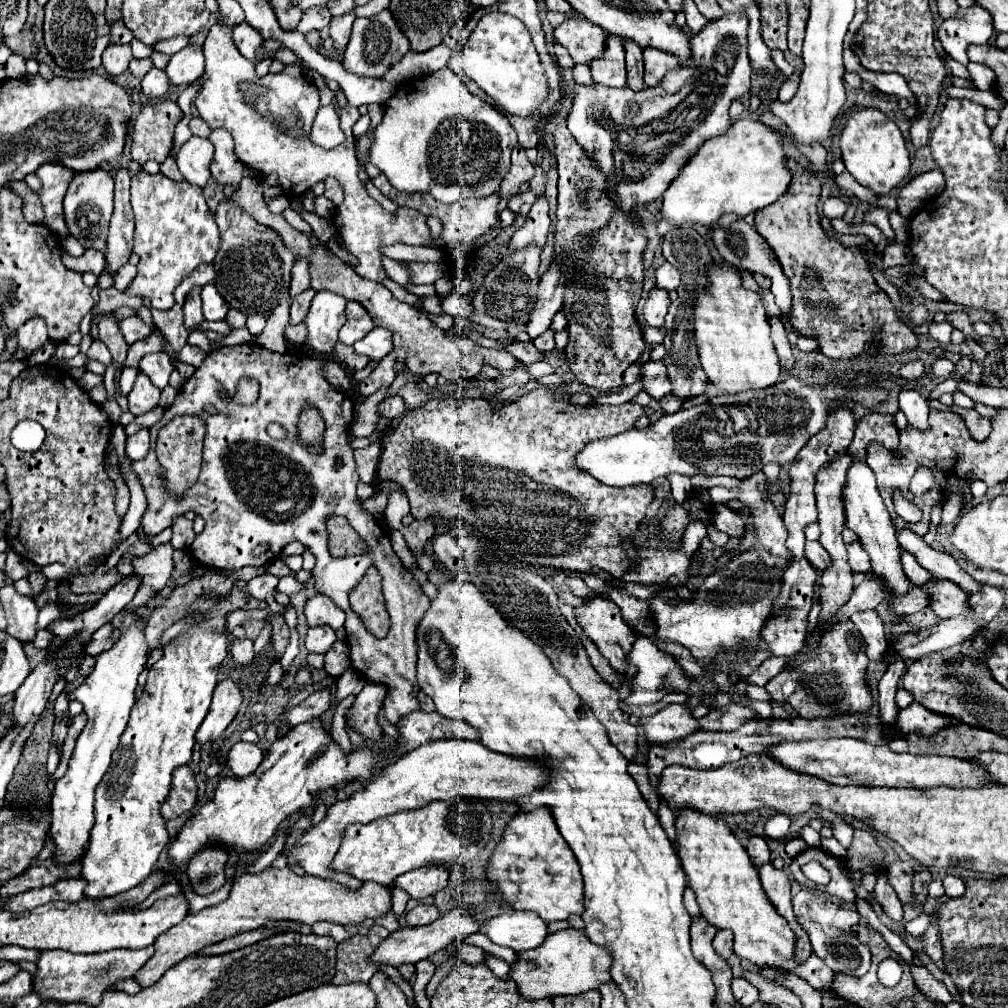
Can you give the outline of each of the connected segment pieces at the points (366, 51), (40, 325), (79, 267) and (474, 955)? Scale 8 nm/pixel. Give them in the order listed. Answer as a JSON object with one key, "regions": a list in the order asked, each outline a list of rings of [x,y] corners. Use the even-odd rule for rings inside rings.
{"regions":[[[[388,10],[372,16],[372,18],[356,18],[352,26],[352,38],[346,48],[346,70],[358,76],[382,78],[388,68],[398,64],[402,56],[410,50],[408,40],[396,26],[392,14]]],[[[42,318],[28,320],[28,324],[22,324],[22,326],[18,328],[16,338],[18,338],[18,350],[24,350],[24,352],[28,352],[28,354],[36,352],[36,350],[48,340],[44,320],[42,320]]],[[[62,250],[62,258],[64,258],[64,264],[68,264],[70,270],[94,272],[96,276],[100,276],[100,272],[104,270],[104,264],[106,264],[104,254],[96,252],[96,250],[86,250],[80,258],[74,258],[74,256],[70,256],[68,252]]],[[[460,944],[458,946],[460,954],[462,954],[462,960],[468,962],[468,964],[486,964],[486,952],[478,946],[470,946],[470,944]]]]}

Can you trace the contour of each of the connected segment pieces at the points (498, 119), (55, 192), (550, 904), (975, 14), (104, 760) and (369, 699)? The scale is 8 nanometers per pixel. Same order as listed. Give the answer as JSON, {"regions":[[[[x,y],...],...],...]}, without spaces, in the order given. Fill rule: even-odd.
{"regions":[[[[442,68],[422,80],[406,82],[396,88],[392,98],[384,104],[386,108],[382,122],[376,126],[370,162],[390,180],[396,190],[402,192],[428,192],[444,204],[466,198],[486,198],[498,192],[504,176],[510,170],[510,154],[516,146],[516,132],[508,116],[530,116],[546,100],[548,90],[536,90],[536,100],[528,98],[528,104],[524,106],[510,104],[494,108],[480,96],[474,96],[450,68]]],[[[44,164],[40,170],[36,170],[36,176],[42,180],[38,196],[44,208],[44,224],[64,238],[68,234],[68,228],[64,224],[62,200],[70,180],[74,178],[74,172],[60,164]]],[[[548,808],[518,812],[510,818],[484,874],[496,888],[494,894],[512,910],[536,912],[544,922],[566,920],[570,914],[584,912],[584,884],[576,856],[572,856],[568,844],[560,840],[560,832],[556,832],[556,822]]],[[[974,4],[970,8],[960,8],[954,18],[946,20],[938,28],[938,40],[954,60],[966,66],[970,62],[966,54],[968,46],[988,44],[992,32],[994,32],[994,26],[988,10]]],[[[144,622],[132,624],[128,630],[120,634],[120,640],[108,650],[96,656],[96,666],[92,674],[72,692],[68,692],[68,700],[78,700],[84,704],[84,712],[88,714],[88,724],[76,740],[74,754],[68,764],[68,772],[54,784],[50,814],[50,836],[56,842],[56,862],[72,864],[76,862],[84,846],[88,842],[92,824],[94,824],[94,790],[100,784],[102,776],[110,766],[110,756],[120,744],[120,736],[128,726],[132,706],[136,702],[136,678],[144,668],[148,644],[144,640]]],[[[366,682],[364,690],[356,696],[352,708],[346,712],[346,718],[354,730],[358,730],[364,738],[380,740],[380,726],[376,720],[376,714],[382,706],[382,700],[386,696],[386,688],[376,682]]]]}

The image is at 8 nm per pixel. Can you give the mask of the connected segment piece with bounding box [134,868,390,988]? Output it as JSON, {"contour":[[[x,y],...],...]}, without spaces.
{"contour":[[[266,868],[258,874],[242,874],[226,902],[218,906],[204,908],[200,912],[188,914],[180,924],[172,926],[168,932],[162,932],[154,942],[154,954],[150,960],[136,972],[134,980],[142,988],[150,988],[160,976],[172,968],[174,964],[182,962],[188,956],[194,956],[208,944],[220,942],[224,938],[236,936],[238,932],[256,930],[274,920],[296,920],[302,924],[314,924],[318,920],[328,920],[334,924],[358,924],[366,918],[384,916],[390,910],[390,890],[376,882],[364,882],[358,892],[348,892],[334,884],[332,880],[322,880],[318,876],[296,876],[290,868]]]}

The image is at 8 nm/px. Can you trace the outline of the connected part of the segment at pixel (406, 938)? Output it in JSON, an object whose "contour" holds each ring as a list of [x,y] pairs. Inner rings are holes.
{"contour":[[[458,906],[450,914],[438,918],[436,922],[432,922],[428,926],[418,926],[418,928],[404,926],[404,928],[398,928],[396,932],[392,932],[388,938],[382,940],[382,944],[376,948],[376,952],[370,956],[370,960],[374,964],[394,966],[394,968],[402,966],[402,964],[416,964],[416,962],[432,956],[434,952],[438,952],[438,950],[442,950],[442,948],[446,948],[446,946],[450,946],[454,942],[464,940],[466,936],[474,934],[476,930],[478,930],[476,920],[470,916],[470,912],[466,908]]]}

